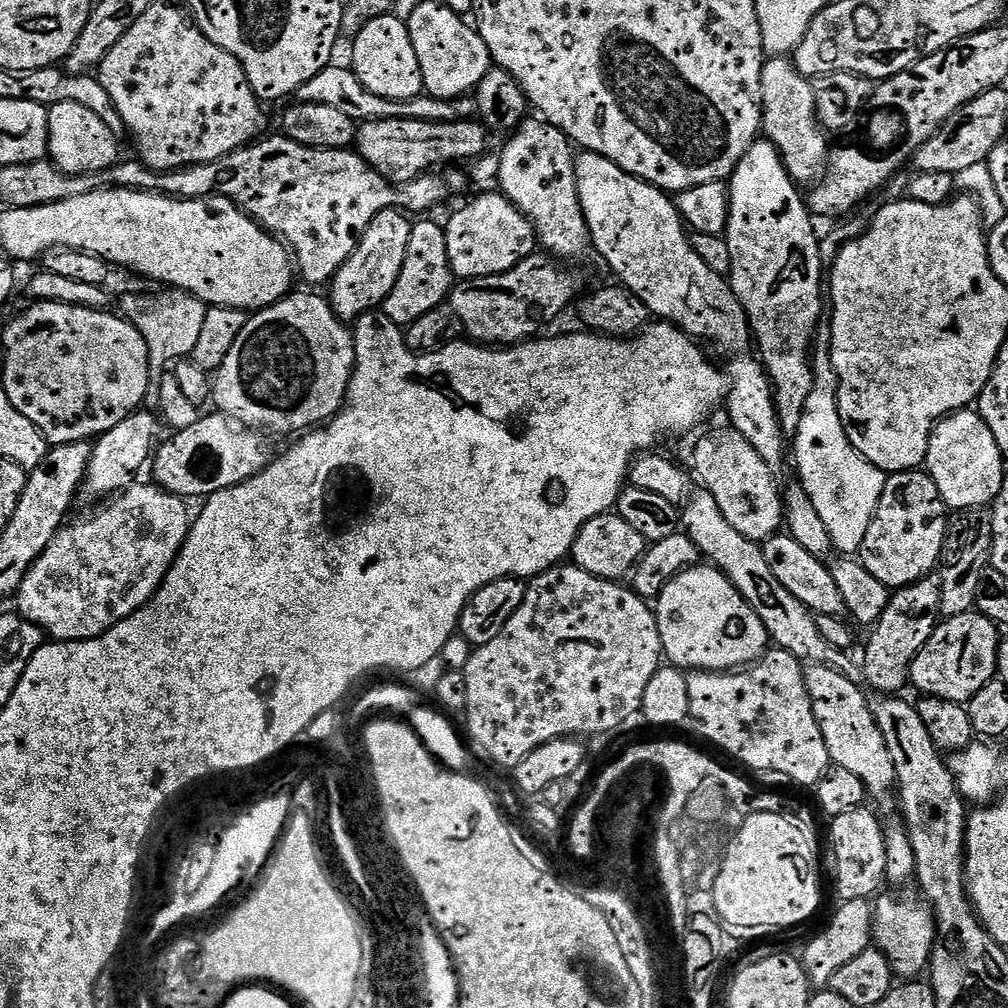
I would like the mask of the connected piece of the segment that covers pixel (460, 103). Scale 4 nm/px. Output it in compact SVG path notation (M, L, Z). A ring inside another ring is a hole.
M333 62L318 74L314 74L314 78L310 78L310 82L303 84L294 93L295 99L302 104L334 106L334 110L342 110L342 114L346 114L346 118L355 122L402 118L403 120L429 120L430 122L452 124L456 120L467 120L477 115L476 101L468 94L454 100L436 100L427 94L415 96L413 100L387 100L366 90L366 86L362 86L362 82L351 67L339 68L338 64Z

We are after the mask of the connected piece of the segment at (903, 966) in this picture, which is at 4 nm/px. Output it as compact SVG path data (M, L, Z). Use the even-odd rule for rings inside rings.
M883 896L874 904L872 939L875 947L884 953L897 977L919 977L916 975L923 968L925 971L929 967L932 945L936 943L936 922L933 913L927 907L919 908L912 900L903 900L900 896Z

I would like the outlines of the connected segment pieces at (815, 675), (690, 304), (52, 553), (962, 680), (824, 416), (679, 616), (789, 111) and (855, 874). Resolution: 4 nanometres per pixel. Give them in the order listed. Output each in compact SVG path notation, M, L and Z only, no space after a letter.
M813 664L804 673L804 685L812 703L814 718L822 730L822 738L826 738L826 750L830 750L832 764L842 770L850 770L850 774L862 778L865 793L872 795L873 792L874 795L880 796L891 788L893 791L896 784L894 758L890 758L890 750L886 750L886 738L882 738L882 730L878 730L878 722L872 713L872 704L864 697L865 689L844 675L846 674L843 671L830 668L827 664Z
M581 151L576 156L576 181L591 247L594 252L596 248L597 254L608 263L609 270L617 276L613 277L623 287L629 288L646 305L653 317L676 325L697 342L713 344L724 356L732 356L728 360L728 372L726 368L726 376L730 381L726 392L727 423L754 446L768 470L775 470L784 460L786 434L776 418L776 398L763 363L755 355L740 356L747 350L748 344L750 348L748 315L738 297L733 294L731 283L725 277L714 274L714 270L710 270L710 266L706 266L706 262L702 262L694 250L673 197L661 188L630 175L610 158L593 152Z
M147 482L148 484L140 483L133 483L115 498L109 499L105 503L108 505L105 508L98 509L93 516L88 516L85 520L78 521L77 524L70 525L71 523L69 523L67 526L61 527L60 531L56 533L55 538L50 542L50 546L46 546L43 554L30 566L30 570L26 574L22 586L16 591L14 597L14 603L16 603L15 611L39 626L44 631L45 637L51 638L56 642L62 640L93 640L94 638L98 638L102 634L106 634L106 630L110 630L118 622L130 618L130 614L138 611L162 586L166 574L174 566L174 562L178 558L178 554L188 537L190 515L188 516L188 508L184 505L187 504L185 497L170 494L162 488L157 488L155 483L152 482Z
M975 610L941 619L936 625L934 634L926 642L926 646L922 646L918 658L914 658L911 687L913 689L916 687L924 696L933 696L942 698L946 702L967 705L968 701L974 698L974 694L978 694L978 690L982 690L982 686L986 686L997 675L996 660L1000 657L1002 643L1000 635L1002 632L997 624Z
M831 355L815 357L810 398L806 398L802 422L798 422L794 440L799 483L803 484L810 502L814 502L818 518L826 522L833 549L840 554L859 553L882 498L886 474L858 454L850 438L846 438L846 430L838 414L838 378L832 369Z
M693 566L679 572L656 597L654 611L667 663L681 670L743 670L769 651L762 618L754 614L742 594L732 587L732 581L715 566Z
M768 58L762 70L762 102L764 103L763 135L780 152L782 162L792 179L800 186L811 186L824 175L830 143L825 129L816 119L816 107L809 77L796 69L788 58Z
M865 806L846 810L846 814L831 817L829 823L832 825L828 828L828 844L832 847L832 860L836 863L836 892L841 901L868 900L875 897L881 891L879 888L886 884L888 855L884 824L870 808Z

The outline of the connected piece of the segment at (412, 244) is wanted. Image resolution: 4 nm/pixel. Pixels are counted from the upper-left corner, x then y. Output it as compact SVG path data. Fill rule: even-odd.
M420 218L413 223L410 230L410 242L406 245L406 262L402 262L402 274L398 274L398 282L394 282L394 290L390 290L390 294L385 298L382 305L384 315L389 316L395 324L401 326L410 325L418 318L437 311L443 305L440 303L443 300L445 303L449 299L454 287L450 254L446 254L444 224L440 222L435 224L434 221L428 219L432 218Z

